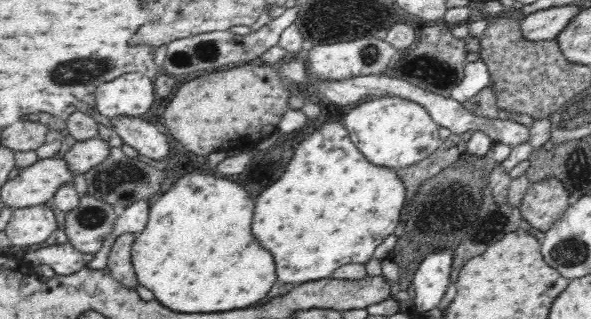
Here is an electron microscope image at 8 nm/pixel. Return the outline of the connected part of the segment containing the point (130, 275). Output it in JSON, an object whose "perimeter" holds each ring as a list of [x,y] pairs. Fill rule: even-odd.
{"perimeter":[[[125,233],[117,237],[107,258],[107,268],[113,278],[133,290],[138,285],[137,275],[131,262],[131,248],[136,235]]]}

